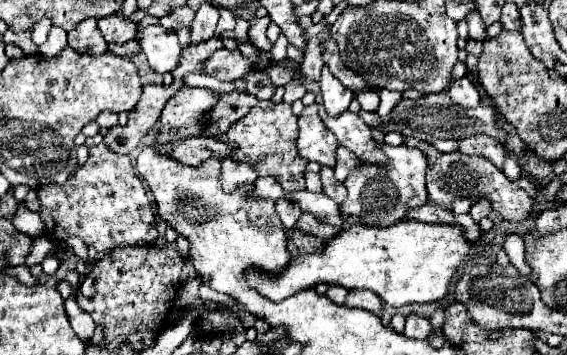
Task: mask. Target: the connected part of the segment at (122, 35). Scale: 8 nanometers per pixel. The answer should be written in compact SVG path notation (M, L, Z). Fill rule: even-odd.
M107 16L107 18L99 18L97 20L97 28L101 30L105 42L125 44L125 42L129 42L129 40L135 38L135 30L139 28L139 24L135 24L129 18Z

